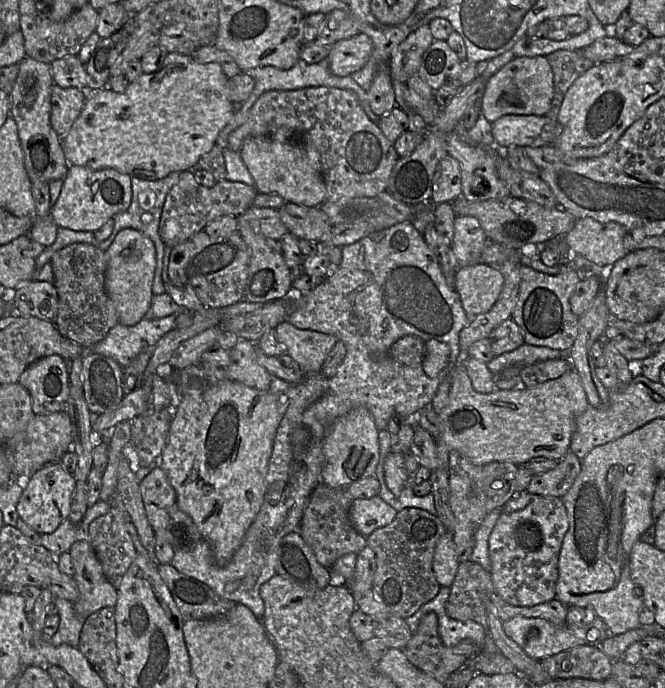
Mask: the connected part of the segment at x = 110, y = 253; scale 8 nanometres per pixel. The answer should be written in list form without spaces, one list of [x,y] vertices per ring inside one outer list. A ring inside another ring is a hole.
[[[122,229],[105,252],[105,290],[115,306],[119,324],[134,326],[151,307],[152,284],[156,268],[156,249],[153,241],[134,229]]]

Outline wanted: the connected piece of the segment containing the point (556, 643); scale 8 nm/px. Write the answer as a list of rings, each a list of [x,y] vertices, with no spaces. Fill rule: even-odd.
[[[516,617],[502,623],[504,633],[527,656],[541,661],[562,651],[588,645],[567,625],[554,625],[541,618]]]

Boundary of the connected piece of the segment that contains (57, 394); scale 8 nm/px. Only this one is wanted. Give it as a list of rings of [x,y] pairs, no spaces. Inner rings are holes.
[[[60,355],[41,358],[22,372],[17,383],[29,392],[34,414],[63,410],[71,387],[68,362]]]

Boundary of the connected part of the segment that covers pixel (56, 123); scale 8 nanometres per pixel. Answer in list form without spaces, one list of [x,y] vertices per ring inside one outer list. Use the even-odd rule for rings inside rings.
[[[56,84],[52,86],[50,122],[60,138],[68,134],[80,115],[87,99],[87,90],[88,88],[62,88]]]

